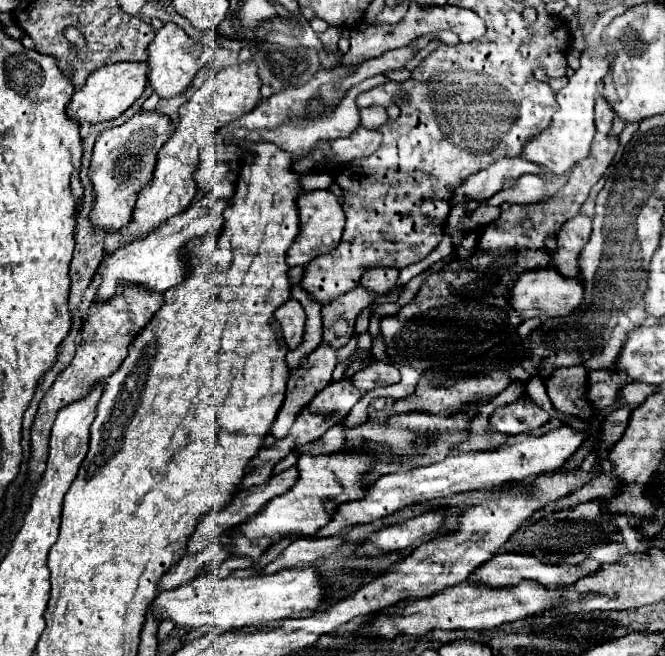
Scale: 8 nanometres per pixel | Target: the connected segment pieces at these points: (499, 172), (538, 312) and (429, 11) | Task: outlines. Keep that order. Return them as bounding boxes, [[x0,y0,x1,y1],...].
[[452,157,544,205],[510,267,582,319],[342,1,486,65]]

